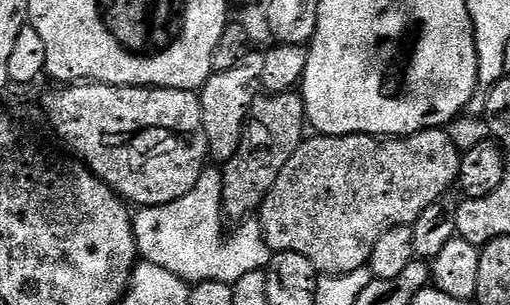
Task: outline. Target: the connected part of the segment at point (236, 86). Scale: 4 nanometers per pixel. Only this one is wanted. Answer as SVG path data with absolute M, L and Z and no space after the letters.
M251 52L230 68L228 72L212 74L199 91L201 115L203 116L203 132L207 136L209 158L224 164L239 152L241 137L245 131L245 120L253 99L258 97L259 83L263 76L263 53Z

